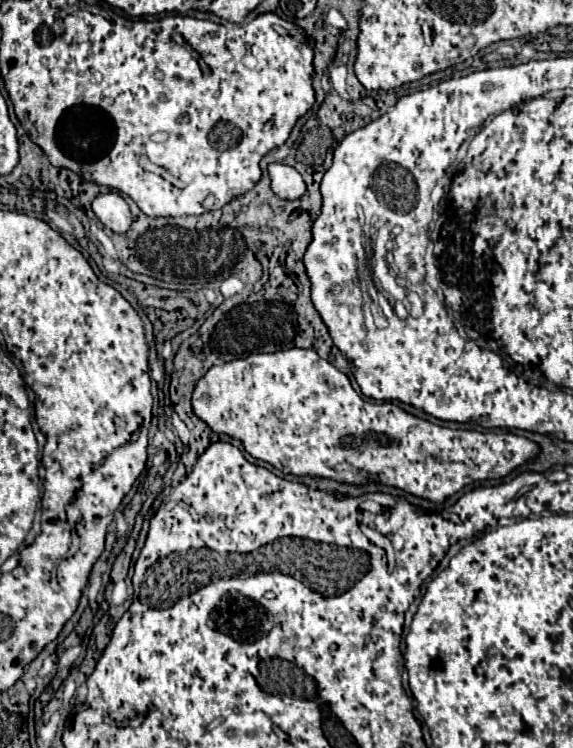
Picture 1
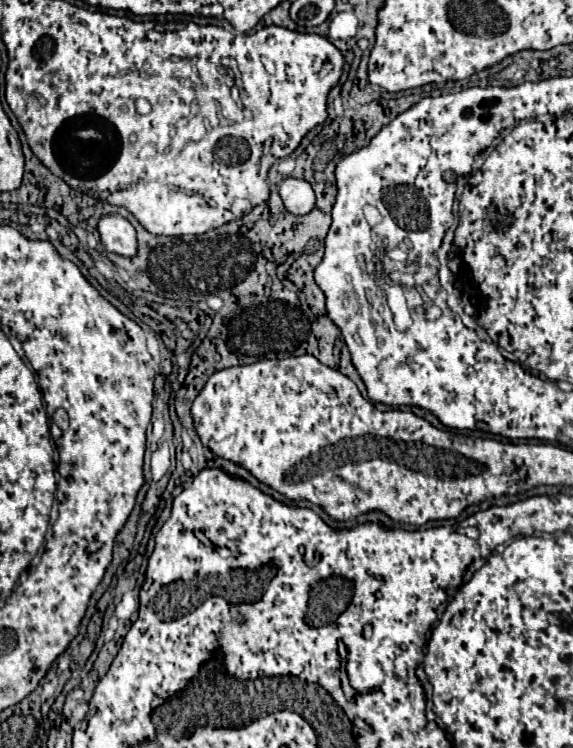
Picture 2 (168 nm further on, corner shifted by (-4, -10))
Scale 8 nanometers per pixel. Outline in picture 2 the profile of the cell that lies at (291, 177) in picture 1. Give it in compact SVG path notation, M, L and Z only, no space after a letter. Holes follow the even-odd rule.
M284 178L280 188L280 196L284 200L284 206L292 214L308 214L314 208L314 190L306 180L298 178Z

